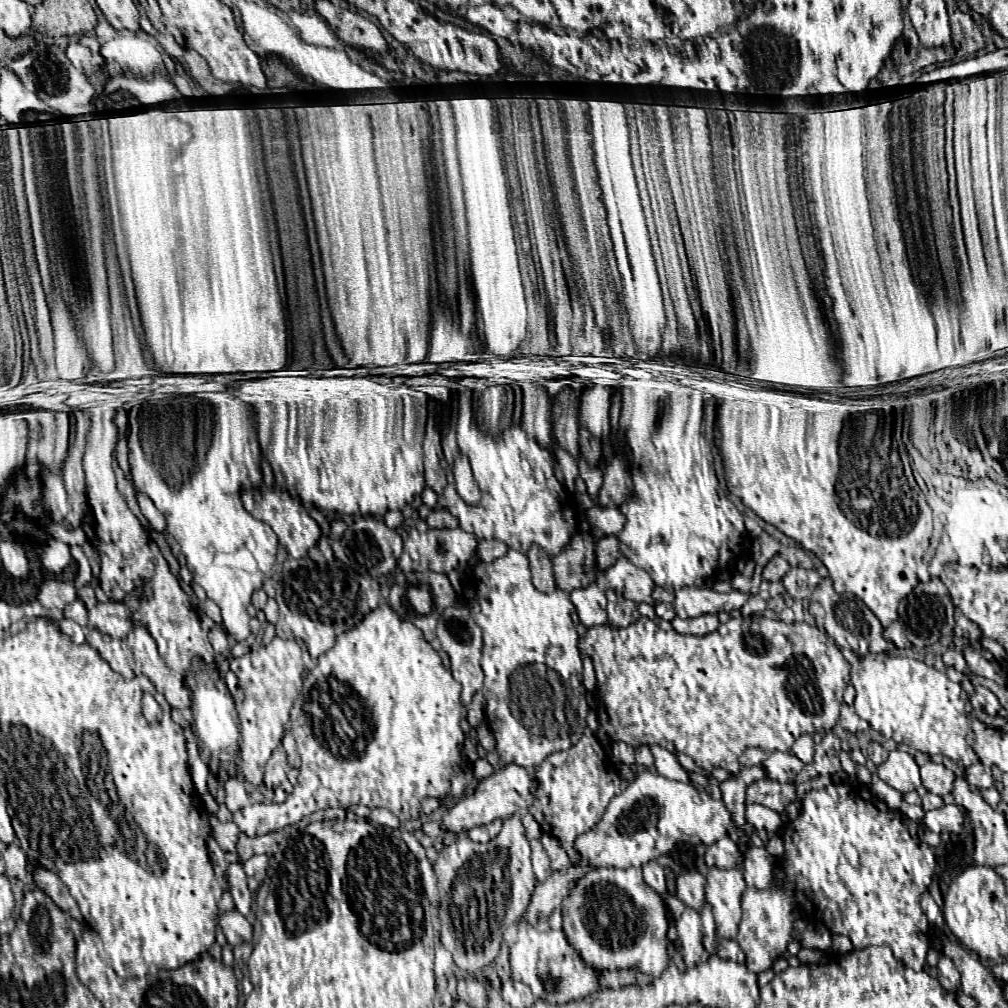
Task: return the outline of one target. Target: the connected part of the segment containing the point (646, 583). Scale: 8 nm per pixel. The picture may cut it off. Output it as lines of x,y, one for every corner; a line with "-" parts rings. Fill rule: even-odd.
624,554
618,558
614,566
604,571
604,576
606,576
609,588
626,596
628,600
646,602
652,606
656,604
652,598
652,592
656,588
652,576
646,570
632,566
632,562

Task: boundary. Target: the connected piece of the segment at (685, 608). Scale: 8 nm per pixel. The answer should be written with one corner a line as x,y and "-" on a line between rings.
684,586
676,590
674,610
678,618
694,618
702,614
718,614
720,610
730,613
732,610
740,610
744,602
750,598
750,594
732,590
720,594
712,588
696,588
696,586

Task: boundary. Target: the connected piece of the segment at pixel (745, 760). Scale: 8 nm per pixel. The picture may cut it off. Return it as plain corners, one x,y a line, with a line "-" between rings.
748,748
748,750
742,752
742,756
738,758
738,762
740,762
740,766
750,768
750,766
762,764
766,758
768,758
768,752
764,752
764,750
760,750
760,748

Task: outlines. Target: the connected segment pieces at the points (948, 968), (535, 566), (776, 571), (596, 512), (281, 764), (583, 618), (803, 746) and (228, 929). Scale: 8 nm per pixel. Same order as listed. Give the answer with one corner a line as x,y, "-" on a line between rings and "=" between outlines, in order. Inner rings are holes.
942,954
936,968
938,968
938,982
942,984
942,988
946,988
946,990
958,990
960,988
960,974
948,956
=
532,544
528,550
528,560
530,560
530,570
532,570
532,584
540,592
552,592
556,588
556,582
554,582
550,556
544,552
542,546
=
776,554
776,556
768,562
768,566
764,568
762,576
764,576
766,580
770,580
770,582
780,582
780,580
782,580
782,576
784,576
788,570
790,570
788,562
786,562
782,556
778,556
778,554
=
590,508
586,512
588,520
594,520
594,536
606,536
616,534
624,528
626,516
618,508
=
280,748
280,750
274,752
274,756
272,756
272,758
268,760
268,764
266,764
266,770
264,770
264,786
266,786
268,790
280,786
282,782
286,782
286,772
288,772
288,770
290,770
290,766
288,766
288,762
286,762
286,754
284,754
284,750
=
592,584
590,588
574,590
570,594
570,600
576,606
580,622
586,628
608,624
608,618
606,618
606,596
596,584
=
802,734
790,748
792,754
796,754
804,764
808,764
814,756
814,742
812,742
812,736
810,734
=
238,910
224,912
220,916
220,928
230,946
240,946
240,944
252,940
252,926

